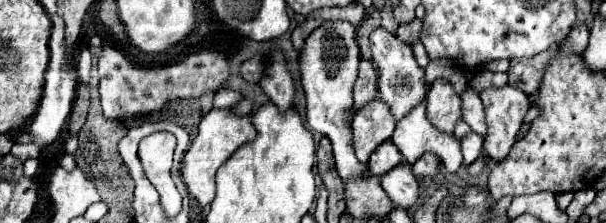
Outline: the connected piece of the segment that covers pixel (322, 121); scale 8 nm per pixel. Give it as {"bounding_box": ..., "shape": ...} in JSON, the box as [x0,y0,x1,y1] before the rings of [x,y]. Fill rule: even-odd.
{"bounding_box":[298,21,368,179],"shape":[[[326,21],[316,27],[304,41],[298,57],[300,79],[306,91],[308,125],[310,129],[324,133],[332,141],[336,171],[342,179],[348,179],[350,175],[362,175],[368,169],[366,163],[360,163],[356,159],[352,149],[352,131],[348,125],[344,125],[346,111],[352,105],[352,85],[358,75],[358,61],[360,49],[356,45],[356,25],[352,25],[350,21]]]}

